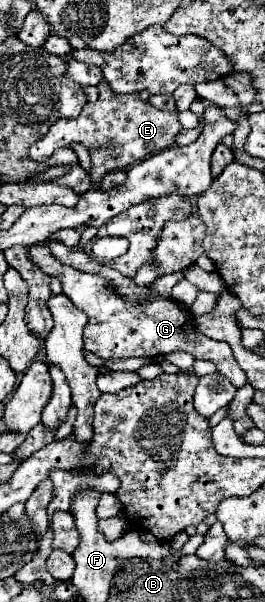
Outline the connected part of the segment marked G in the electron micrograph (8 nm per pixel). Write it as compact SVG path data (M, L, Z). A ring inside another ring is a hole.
M44 244L30 246L28 254L32 262L36 262L46 274L62 278L64 294L74 302L76 308L80 308L88 316L88 324L84 328L84 350L100 356L102 360L122 360L134 356L158 358L176 350L184 350L198 360L214 362L216 370L224 374L234 386L246 384L246 374L238 366L232 348L226 342L216 342L204 336L200 330L196 330L194 316L188 306L178 304L172 298L160 296L154 286L148 288L152 300L140 298L138 302L132 302L130 298L122 296L116 288L112 288L102 274L88 274L60 264L56 258L52 258Z

